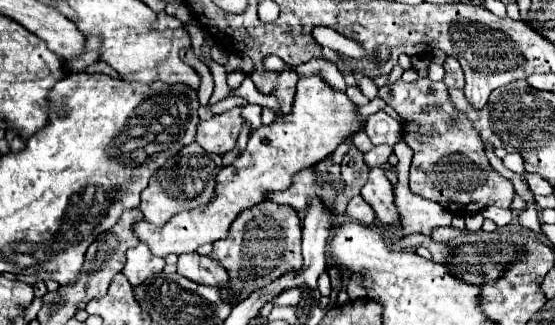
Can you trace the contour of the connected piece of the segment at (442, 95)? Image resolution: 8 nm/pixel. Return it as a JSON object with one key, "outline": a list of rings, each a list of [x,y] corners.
{"outline":[[[428,77],[412,83],[396,81],[380,87],[378,97],[406,119],[404,139],[414,151],[410,167],[410,191],[414,195],[436,201],[460,217],[490,205],[510,209],[516,195],[512,181],[490,167],[480,135],[472,129],[472,121],[468,121],[464,113],[456,113],[456,107],[448,97],[448,87],[442,81],[432,81]]]}

